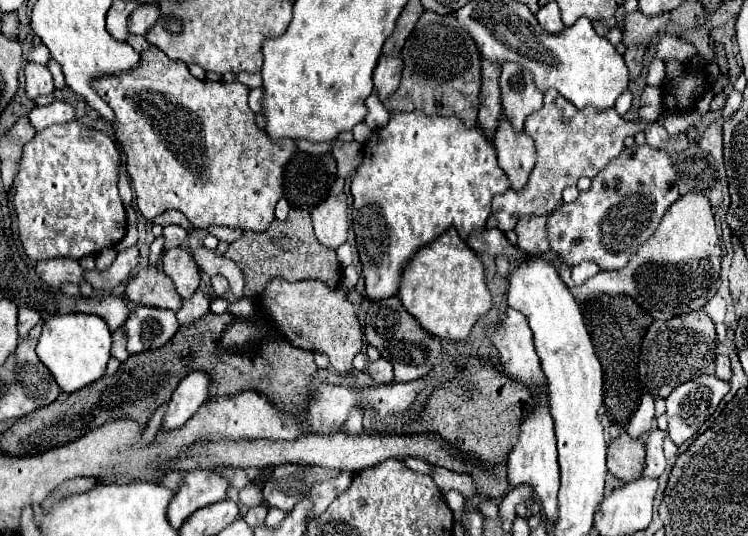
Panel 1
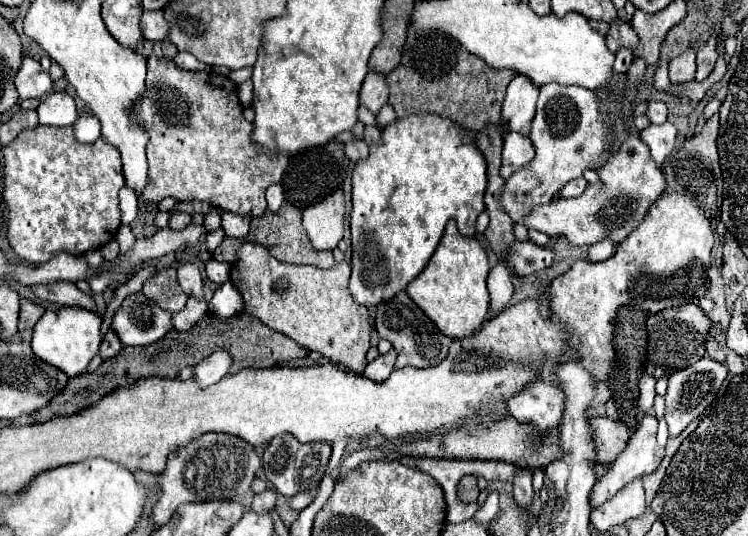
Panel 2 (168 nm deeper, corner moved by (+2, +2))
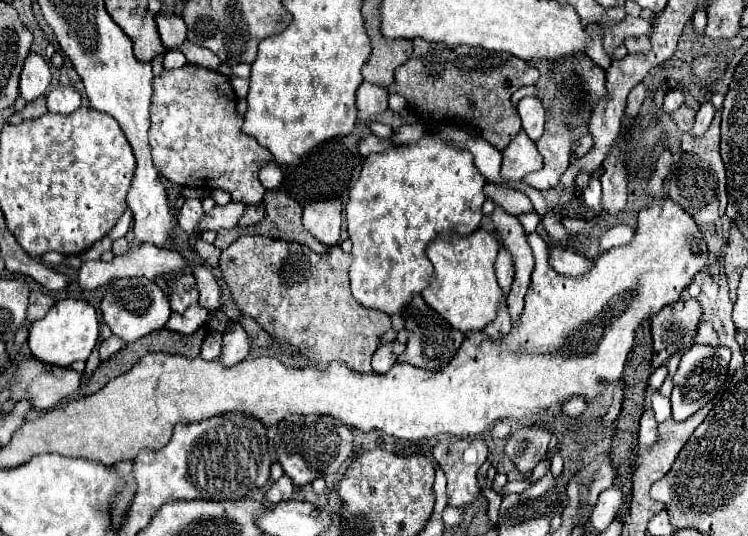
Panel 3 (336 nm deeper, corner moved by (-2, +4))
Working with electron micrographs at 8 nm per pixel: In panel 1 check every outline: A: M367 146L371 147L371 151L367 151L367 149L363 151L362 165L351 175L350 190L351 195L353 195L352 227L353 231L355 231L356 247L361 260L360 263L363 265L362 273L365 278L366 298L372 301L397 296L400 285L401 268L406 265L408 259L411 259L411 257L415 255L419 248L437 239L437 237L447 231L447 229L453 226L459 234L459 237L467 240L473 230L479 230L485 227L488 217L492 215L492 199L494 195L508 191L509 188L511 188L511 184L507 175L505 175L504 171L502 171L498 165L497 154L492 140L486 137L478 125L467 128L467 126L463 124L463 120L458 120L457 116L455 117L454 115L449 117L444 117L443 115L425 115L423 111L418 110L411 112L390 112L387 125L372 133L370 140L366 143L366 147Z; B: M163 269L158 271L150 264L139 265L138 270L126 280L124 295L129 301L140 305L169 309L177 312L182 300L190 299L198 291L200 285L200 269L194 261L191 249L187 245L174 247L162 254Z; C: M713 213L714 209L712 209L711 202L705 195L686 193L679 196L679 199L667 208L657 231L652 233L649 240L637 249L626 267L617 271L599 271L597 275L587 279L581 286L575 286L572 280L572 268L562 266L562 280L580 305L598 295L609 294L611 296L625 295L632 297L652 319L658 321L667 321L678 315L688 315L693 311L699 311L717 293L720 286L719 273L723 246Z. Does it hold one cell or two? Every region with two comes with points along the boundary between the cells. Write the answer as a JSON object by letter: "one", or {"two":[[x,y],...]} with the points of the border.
{"A":"one","B":{"two":[[162,269],[173,284],[182,299]]},"C":"one"}

